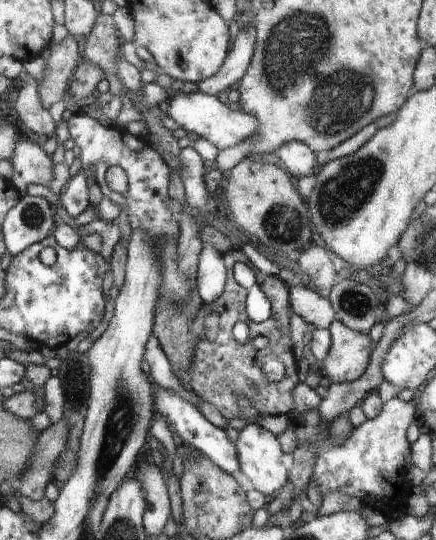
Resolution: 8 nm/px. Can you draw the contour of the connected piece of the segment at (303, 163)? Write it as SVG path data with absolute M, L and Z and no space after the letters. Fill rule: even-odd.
M292 141L282 145L278 150L280 164L286 167L295 178L316 174L319 164L315 152L300 141Z

